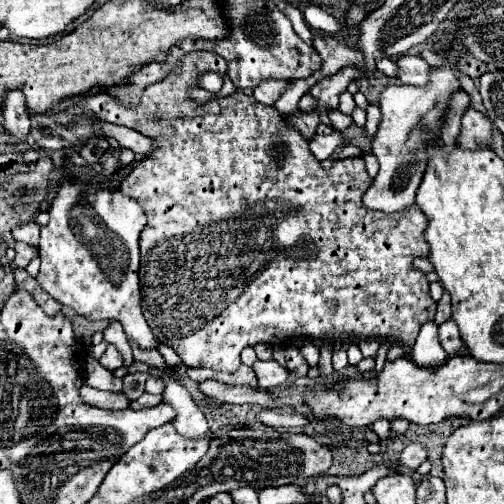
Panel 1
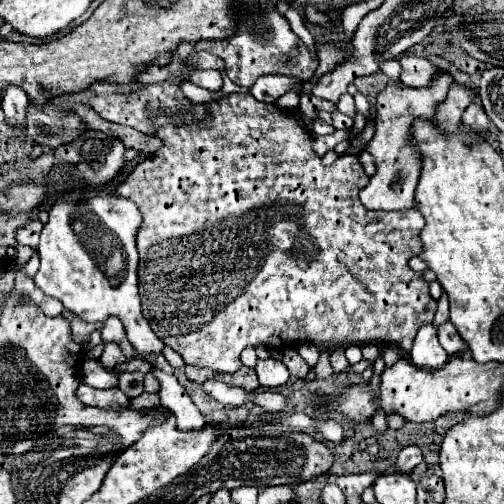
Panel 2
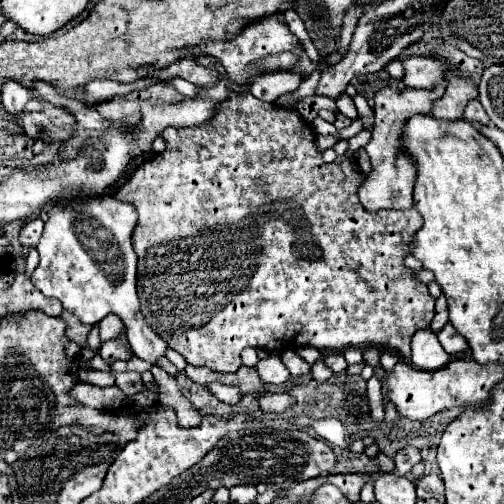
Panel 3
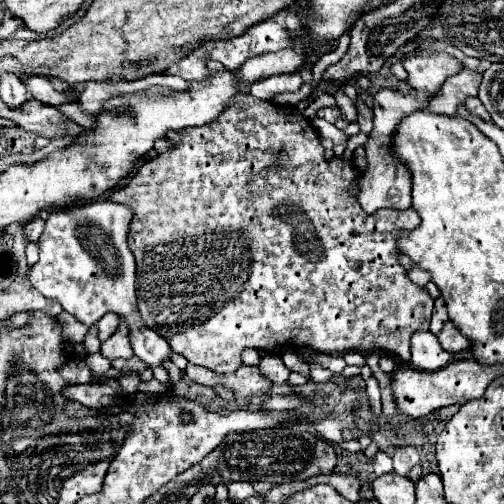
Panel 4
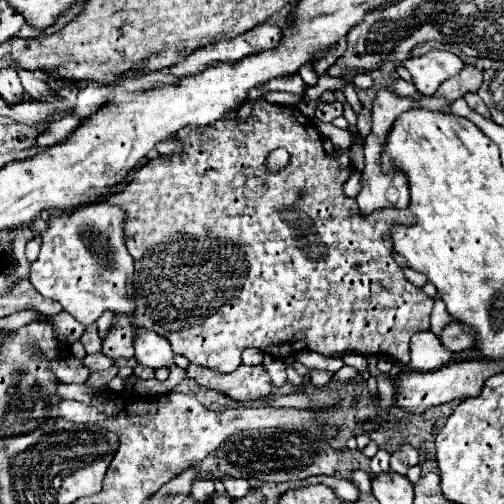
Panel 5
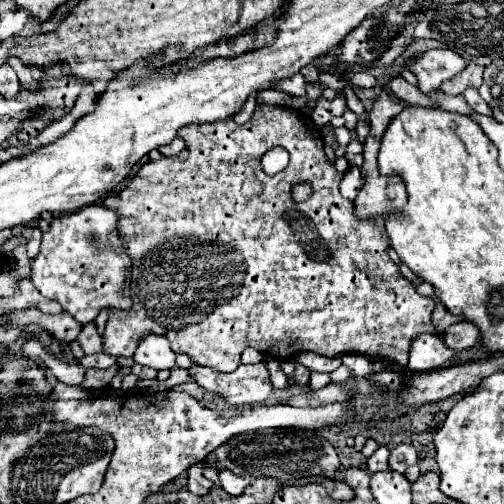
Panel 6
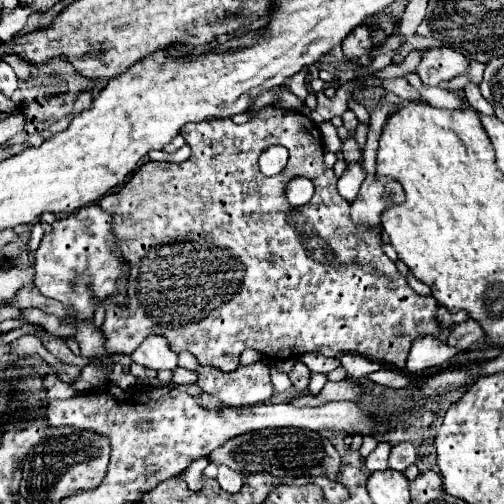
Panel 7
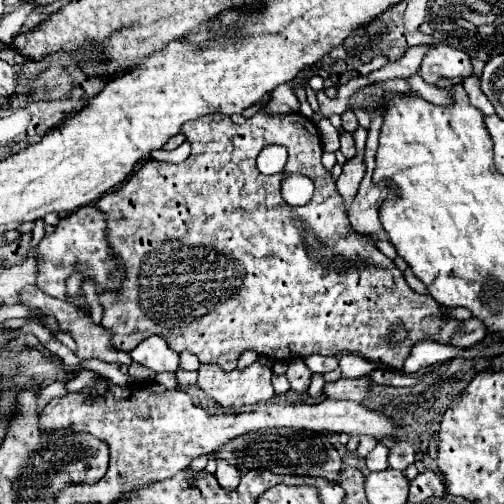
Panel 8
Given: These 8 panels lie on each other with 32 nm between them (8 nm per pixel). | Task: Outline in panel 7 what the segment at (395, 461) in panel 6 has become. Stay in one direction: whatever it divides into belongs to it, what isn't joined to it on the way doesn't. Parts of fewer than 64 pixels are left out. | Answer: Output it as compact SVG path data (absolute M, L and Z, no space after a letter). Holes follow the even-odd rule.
M400 442L392 448L390 452L390 468L392 470L398 470L398 472L404 472L410 464L416 462L416 450L410 442Z

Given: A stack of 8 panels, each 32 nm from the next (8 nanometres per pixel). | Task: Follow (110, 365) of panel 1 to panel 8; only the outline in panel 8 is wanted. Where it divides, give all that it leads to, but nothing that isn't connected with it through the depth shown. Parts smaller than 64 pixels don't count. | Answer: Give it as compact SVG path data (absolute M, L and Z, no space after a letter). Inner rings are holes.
M258 112L256 116L248 118L244 124L234 124L230 118L226 116L212 116L212 120L194 120L192 124L186 124L182 134L186 136L186 140L192 146L192 152L188 156L188 160L184 160L182 164L166 164L166 162L146 162L136 174L132 174L132 178L116 192L108 192L104 194L96 206L100 208L100 212L104 212L108 216L108 240L112 244L112 250L118 258L118 262L122 260L126 266L126 280L124 280L124 288L122 294L100 294L100 304L104 306L104 318L102 318L102 326L108 328L108 332L112 334L110 338L110 346L114 350L122 350L122 352L132 352L144 338L160 334L168 346L174 352L184 352L190 350L192 354L198 356L198 360L202 364L218 364L222 370L230 372L236 368L238 356L244 350L254 350L266 358L272 360L292 360L292 358L304 358L308 354L322 354L322 356L338 356L338 354L358 354L364 356L370 362L376 364L388 364L388 368L392 370L402 370L406 356L410 354L410 348L414 346L414 342L424 340L424 338L432 338L440 344L448 344L450 336L456 332L456 328L460 326L460 322L456 320L446 320L440 314L440 304L432 298L432 296L422 296L416 294L404 280L404 276L396 270L394 262L390 258L386 258L378 246L376 246L376 238L372 236L364 236L360 232L356 232L348 220L348 210L346 204L342 200L342 196L336 190L336 184L332 180L332 172L326 170L322 166L322 144L320 144L320 132L316 128L316 124L298 114L286 114L286 116L272 116L268 112ZM268 144L282 144L288 148L288 162L282 174L274 174L274 176L264 176L260 174L260 170L256 168L256 156L260 154L260 150ZM288 174L304 174L314 182L314 196L306 206L290 206L284 202L284 198L280 196L280 184ZM392 328L404 328L408 332L408 340L404 342L392 342L390 340L390 332Z

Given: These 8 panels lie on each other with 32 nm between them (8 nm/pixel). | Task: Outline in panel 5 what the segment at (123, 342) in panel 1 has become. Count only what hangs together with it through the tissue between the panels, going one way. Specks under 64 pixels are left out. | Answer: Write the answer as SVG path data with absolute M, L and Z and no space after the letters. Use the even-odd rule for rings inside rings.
M104 312L100 318L98 318L98 332L100 332L100 338L104 340L106 338L106 334L110 332L110 326L114 326L114 312Z

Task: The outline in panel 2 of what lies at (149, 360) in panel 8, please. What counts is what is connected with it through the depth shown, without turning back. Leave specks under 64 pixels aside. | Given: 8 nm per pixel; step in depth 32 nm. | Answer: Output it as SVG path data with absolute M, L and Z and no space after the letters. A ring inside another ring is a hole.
M88 188L66 190L52 204L50 220L42 228L38 244L42 264L34 282L44 294L60 300L64 308L72 310L86 322L100 322L104 316L120 318L136 352L160 354L164 342L156 338L140 308L136 274L136 232L140 226L142 212L128 198L102 190L88 192Z

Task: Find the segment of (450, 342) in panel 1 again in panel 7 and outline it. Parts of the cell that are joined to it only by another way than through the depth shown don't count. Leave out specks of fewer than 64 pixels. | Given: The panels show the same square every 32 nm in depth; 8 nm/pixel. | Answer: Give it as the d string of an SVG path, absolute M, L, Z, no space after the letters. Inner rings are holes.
M466 320L466 322L460 322L460 324L454 324L450 328L450 336L446 340L448 346L454 346L458 350L468 350L474 342L478 342L480 338L484 338L484 332L482 328L474 322L474 320Z

